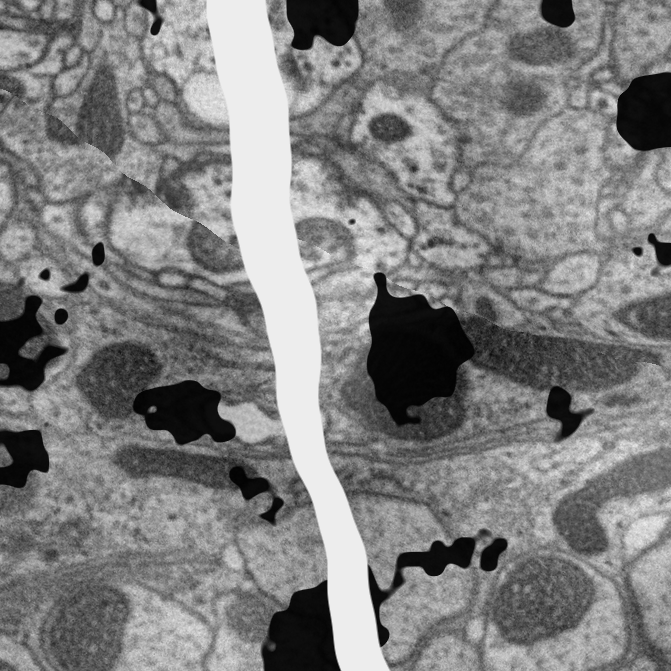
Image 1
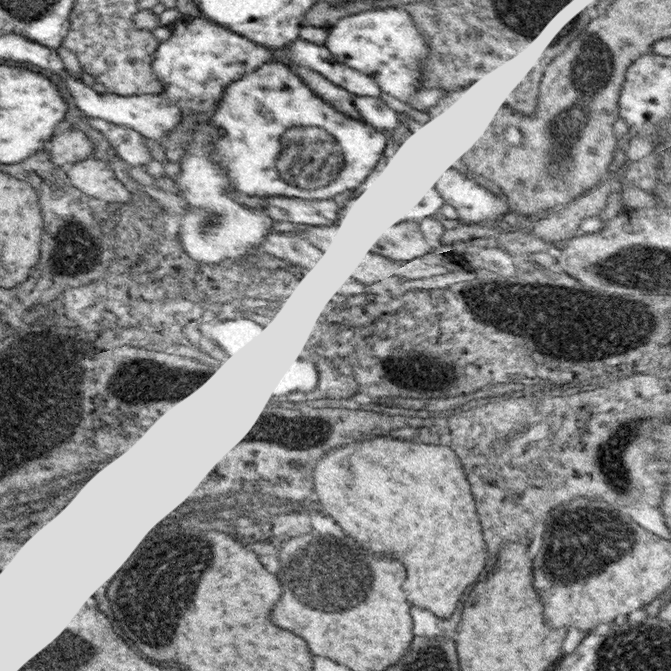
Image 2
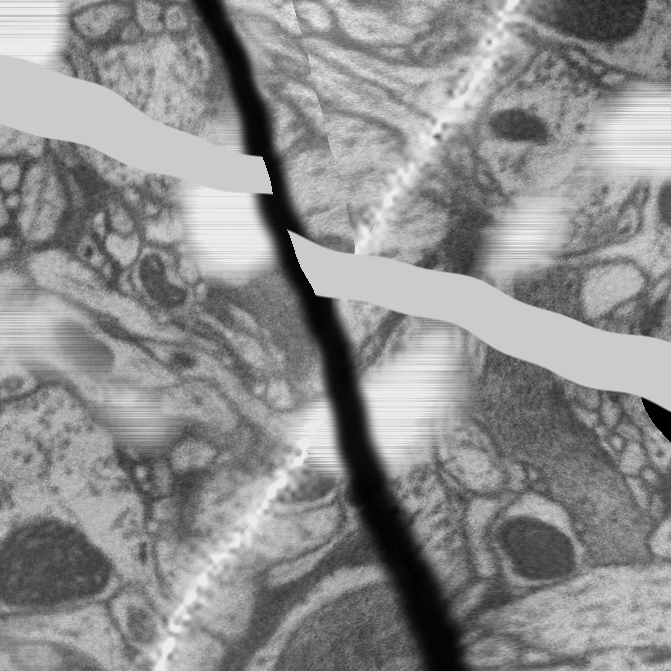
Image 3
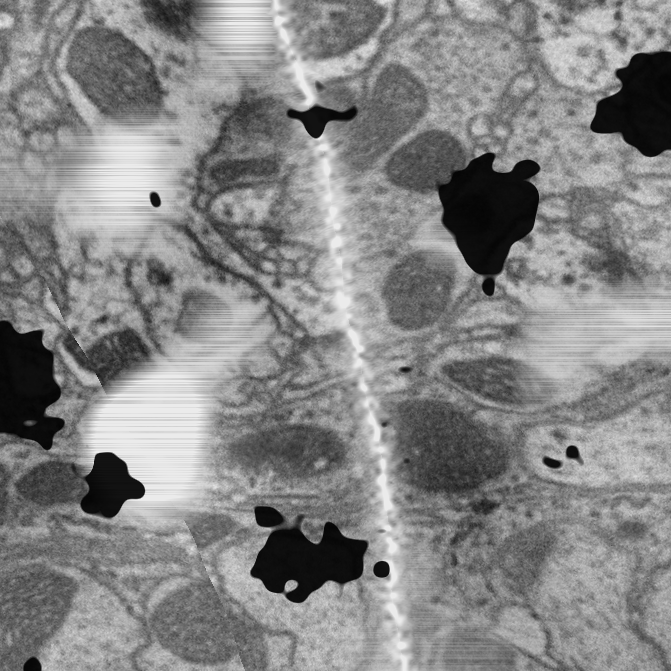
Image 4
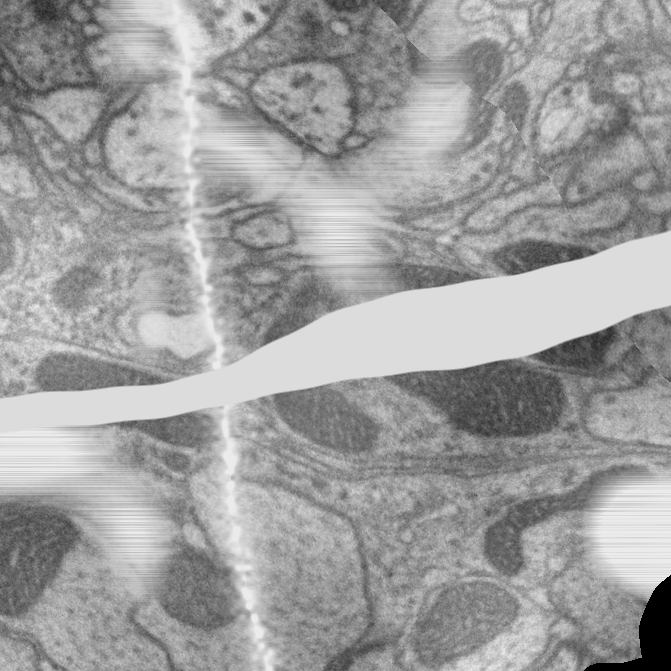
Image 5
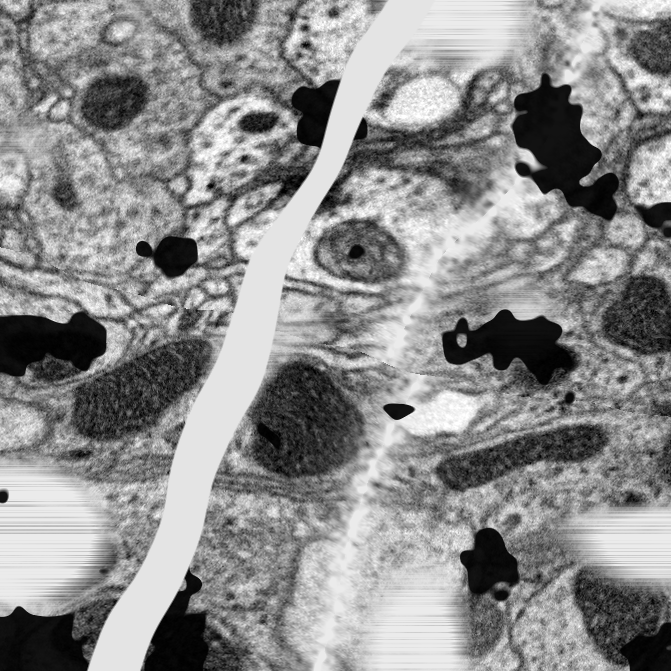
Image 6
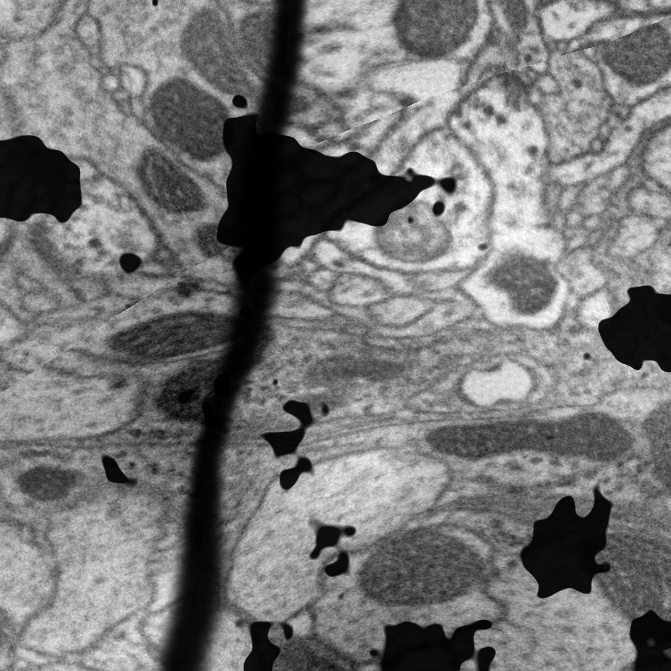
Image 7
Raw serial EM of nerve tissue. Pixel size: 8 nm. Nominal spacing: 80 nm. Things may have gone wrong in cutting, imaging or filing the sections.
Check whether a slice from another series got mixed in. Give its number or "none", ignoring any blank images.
3

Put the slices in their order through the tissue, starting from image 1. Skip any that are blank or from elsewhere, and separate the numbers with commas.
1, 6, 5, 2, 7, 4

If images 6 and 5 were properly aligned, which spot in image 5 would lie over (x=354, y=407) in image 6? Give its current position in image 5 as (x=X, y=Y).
(x=268, y=325)

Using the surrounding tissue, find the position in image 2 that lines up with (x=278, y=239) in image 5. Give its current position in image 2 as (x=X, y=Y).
(x=415, y=250)

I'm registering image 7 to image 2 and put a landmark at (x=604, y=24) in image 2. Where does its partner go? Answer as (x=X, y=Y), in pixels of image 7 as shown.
(x=132, y=135)

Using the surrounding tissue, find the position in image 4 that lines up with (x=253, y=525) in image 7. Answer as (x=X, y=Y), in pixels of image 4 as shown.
(x=357, y=591)

